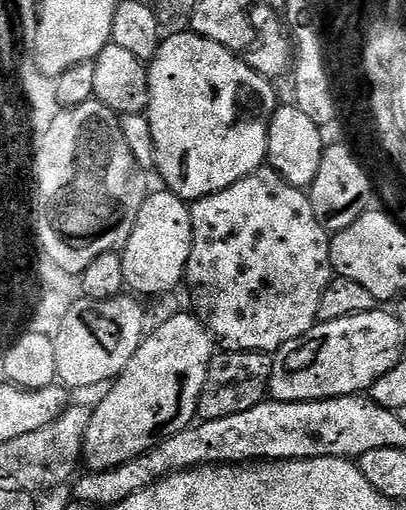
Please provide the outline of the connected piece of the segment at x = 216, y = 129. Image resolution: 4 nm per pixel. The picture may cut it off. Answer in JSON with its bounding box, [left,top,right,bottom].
[146,30,278,202]

